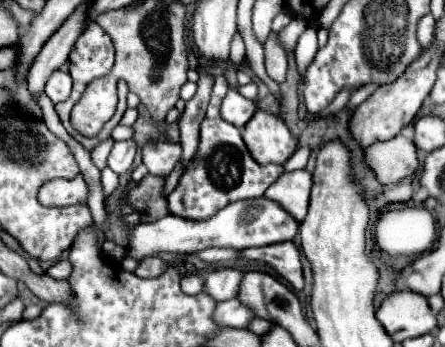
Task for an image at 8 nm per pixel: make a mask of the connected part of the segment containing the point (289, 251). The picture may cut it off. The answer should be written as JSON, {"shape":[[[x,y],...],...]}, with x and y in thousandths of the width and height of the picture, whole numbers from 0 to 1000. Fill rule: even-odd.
{"shape":[[[656,695],[598,706],[598,712],[575,712],[575,718],[548,718],[544,741],[571,746],[571,752],[593,752],[629,798],[638,798],[665,839],[674,839],[683,827],[674,729],[670,729],[670,712]]]}

